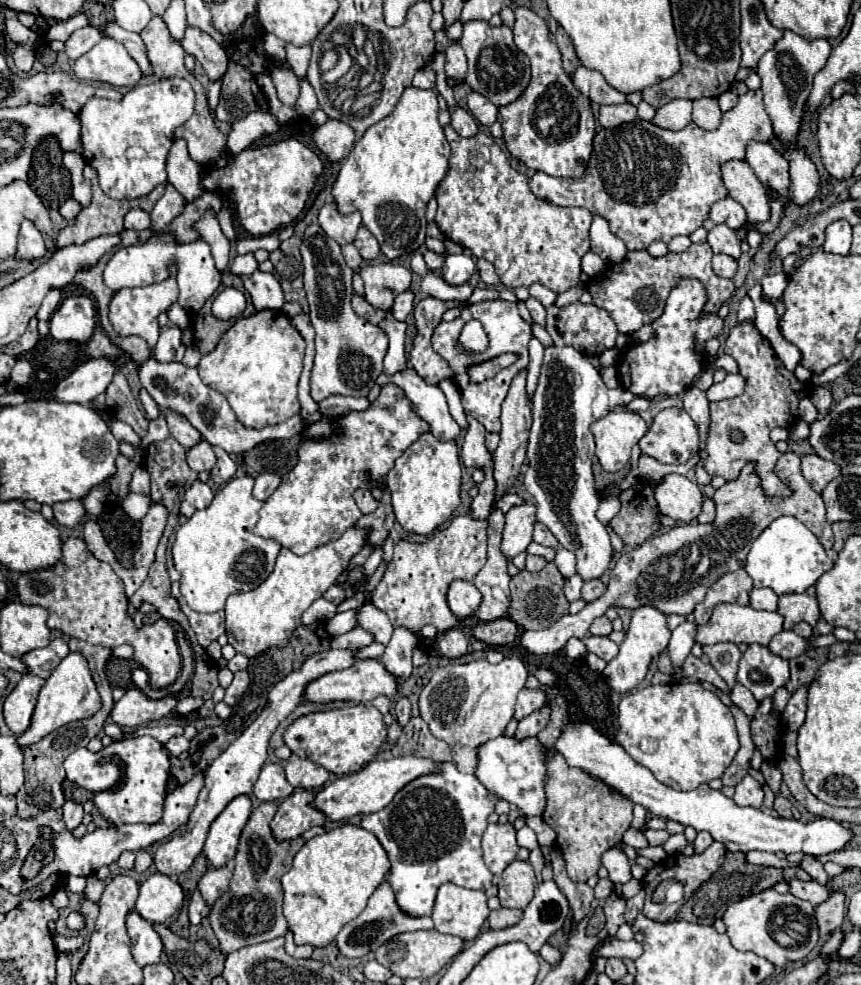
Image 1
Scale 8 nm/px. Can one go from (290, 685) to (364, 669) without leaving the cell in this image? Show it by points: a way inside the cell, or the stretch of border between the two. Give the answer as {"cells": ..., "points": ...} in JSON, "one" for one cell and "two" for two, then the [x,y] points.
{"cells":"two","points":[[304,699],[305,690],[311,682],[325,674],[329,674],[329,672],[350,668],[355,664],[356,659]]}

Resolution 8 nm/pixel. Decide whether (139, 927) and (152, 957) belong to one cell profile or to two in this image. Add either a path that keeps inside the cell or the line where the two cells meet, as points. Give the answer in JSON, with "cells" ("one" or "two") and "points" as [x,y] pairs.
{"cells":"one","points":[[143,937],[145,952]]}

